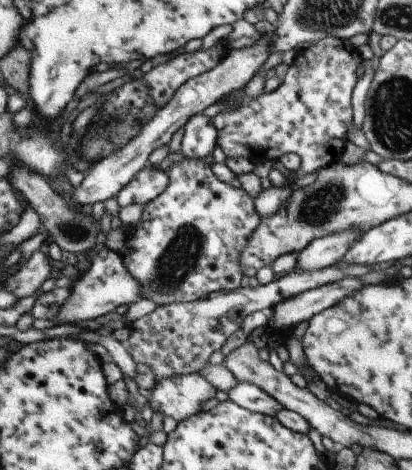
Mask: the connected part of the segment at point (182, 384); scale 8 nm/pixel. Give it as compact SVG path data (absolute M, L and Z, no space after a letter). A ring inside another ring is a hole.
M199 373L183 374L183 376L169 376L163 380L156 380L148 403L154 412L162 416L171 416L177 423L192 417L203 410L203 404L217 396L217 388L203 378Z

